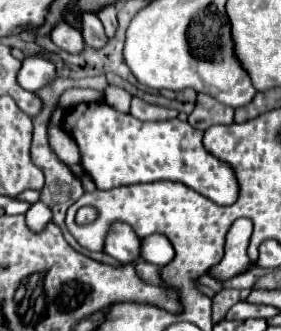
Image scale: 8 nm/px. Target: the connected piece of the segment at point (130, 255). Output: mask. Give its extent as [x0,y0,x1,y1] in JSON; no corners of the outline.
[103,222,139,264]

